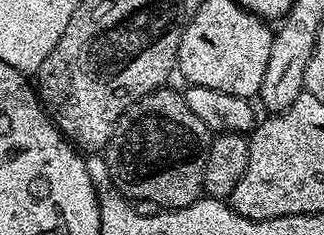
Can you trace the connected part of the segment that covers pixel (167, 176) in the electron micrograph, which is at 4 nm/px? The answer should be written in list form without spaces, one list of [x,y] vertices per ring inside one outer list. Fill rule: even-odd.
[[[166,90],[153,91],[151,95],[146,95],[133,103],[118,118],[118,123],[114,126],[114,135],[104,152],[114,188],[131,201],[135,199],[156,201],[159,209],[187,207],[197,199],[203,198],[202,182],[212,138],[210,128],[204,125],[204,121],[200,121],[200,117],[196,117],[196,113],[192,113],[192,109],[188,109],[181,94],[177,90],[175,92]]]

